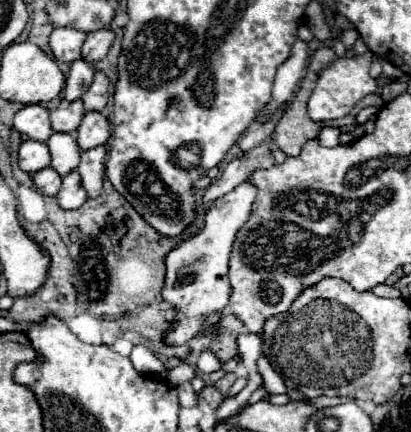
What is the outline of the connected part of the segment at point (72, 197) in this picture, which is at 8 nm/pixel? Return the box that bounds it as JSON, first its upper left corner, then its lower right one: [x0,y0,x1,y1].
[56,170,88,210]

